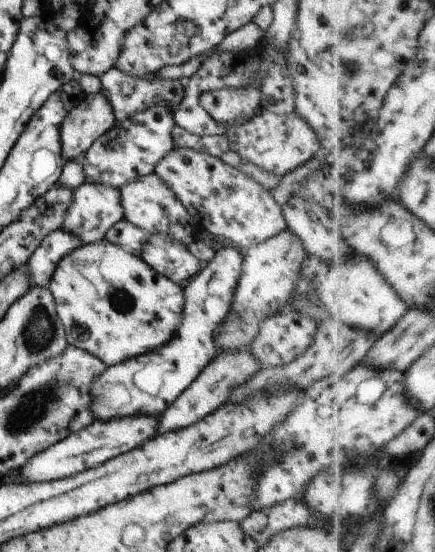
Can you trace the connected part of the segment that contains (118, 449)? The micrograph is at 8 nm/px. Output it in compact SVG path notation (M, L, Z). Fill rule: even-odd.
M138 416L108 420L94 419L88 426L60 439L46 450L31 456L18 470L18 478L24 482L41 483L74 476L79 472L98 466L130 448L140 446L157 434L158 417Z

